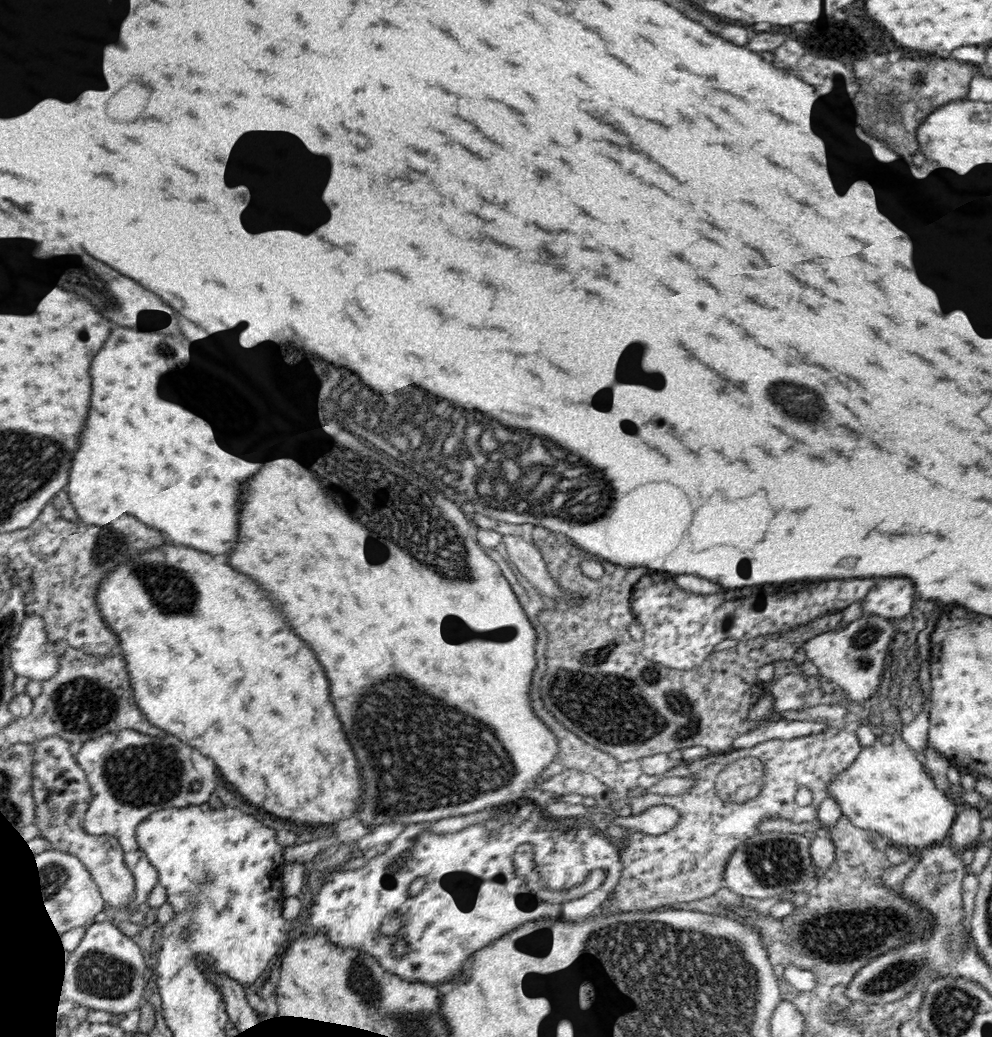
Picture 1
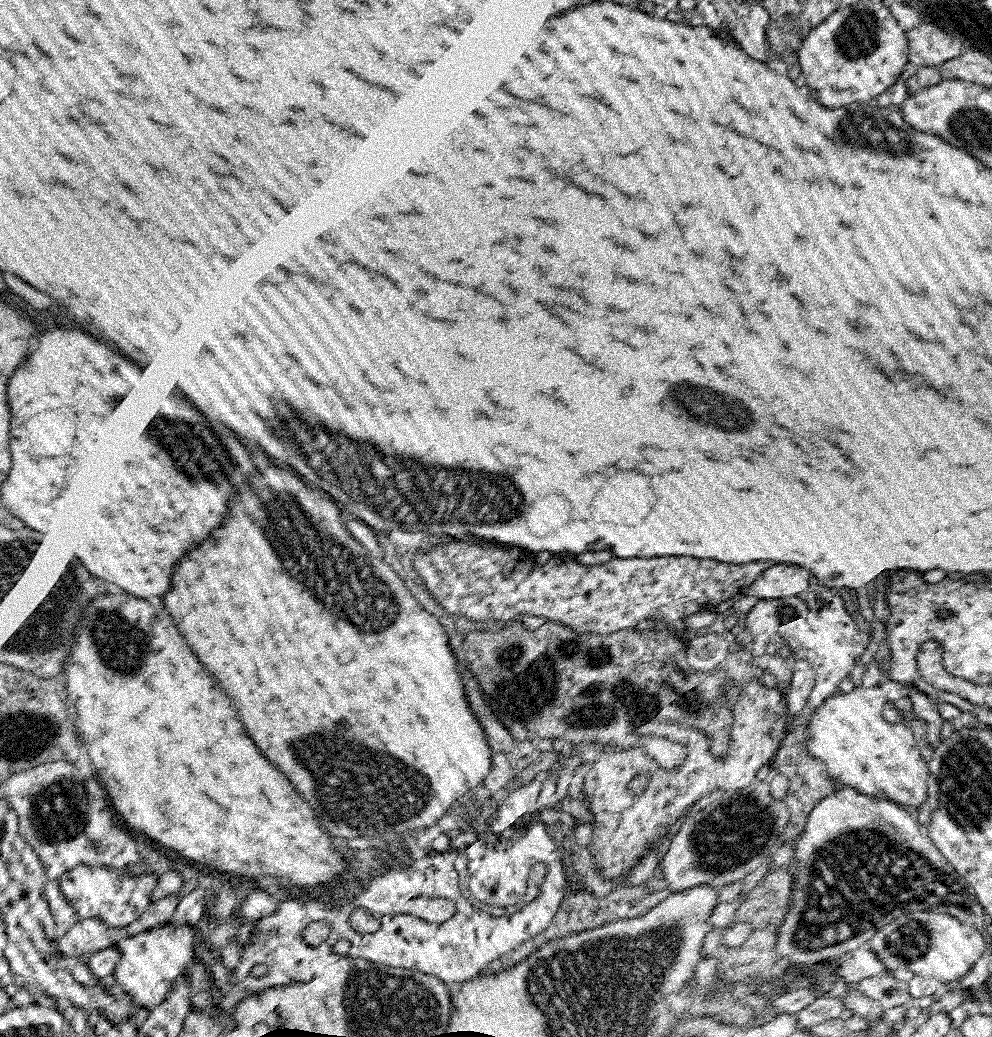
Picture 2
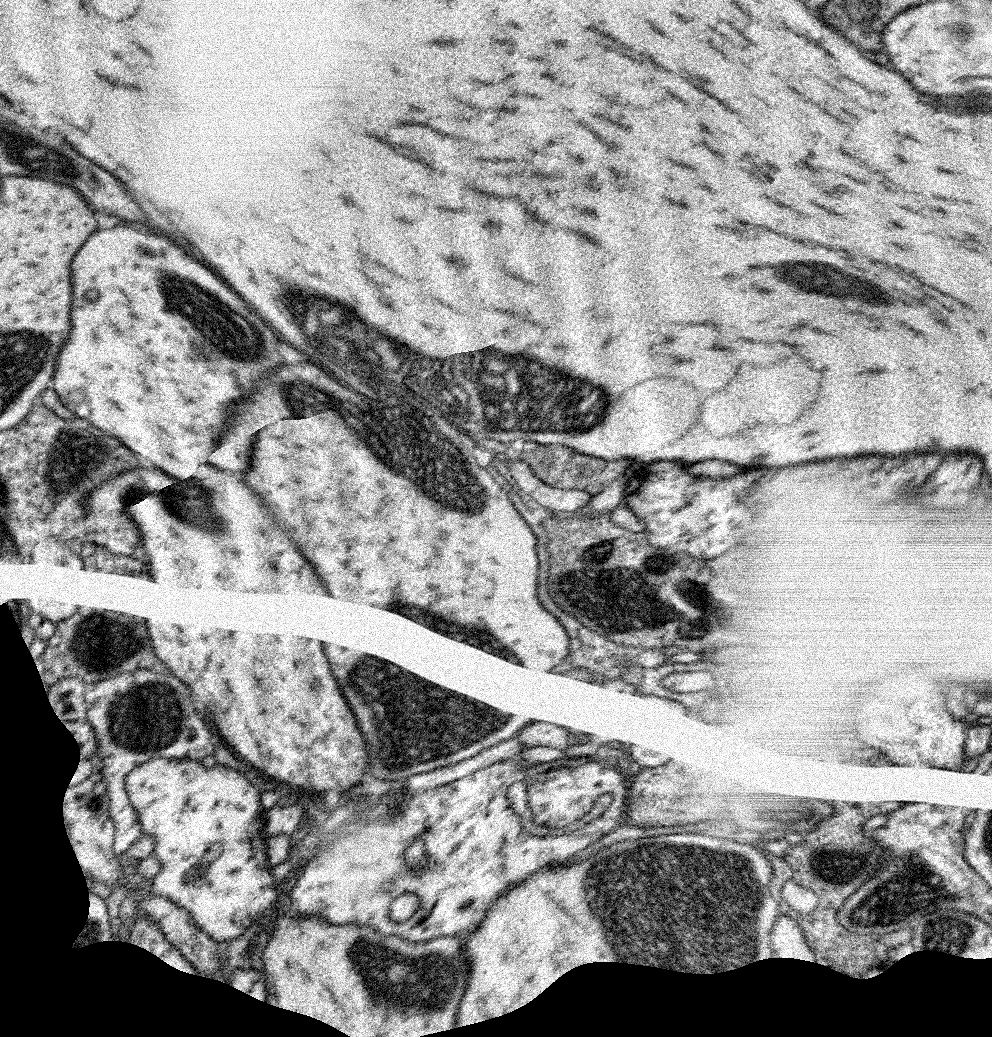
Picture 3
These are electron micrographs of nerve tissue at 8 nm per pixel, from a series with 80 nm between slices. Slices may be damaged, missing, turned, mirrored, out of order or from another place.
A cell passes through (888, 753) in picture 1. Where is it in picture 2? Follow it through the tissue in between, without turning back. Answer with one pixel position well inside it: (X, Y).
(862, 749)

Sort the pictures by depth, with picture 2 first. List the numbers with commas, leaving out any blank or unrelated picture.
2, 3, 1

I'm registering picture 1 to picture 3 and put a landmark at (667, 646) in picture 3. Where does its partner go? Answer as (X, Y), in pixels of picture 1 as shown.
(662, 754)

